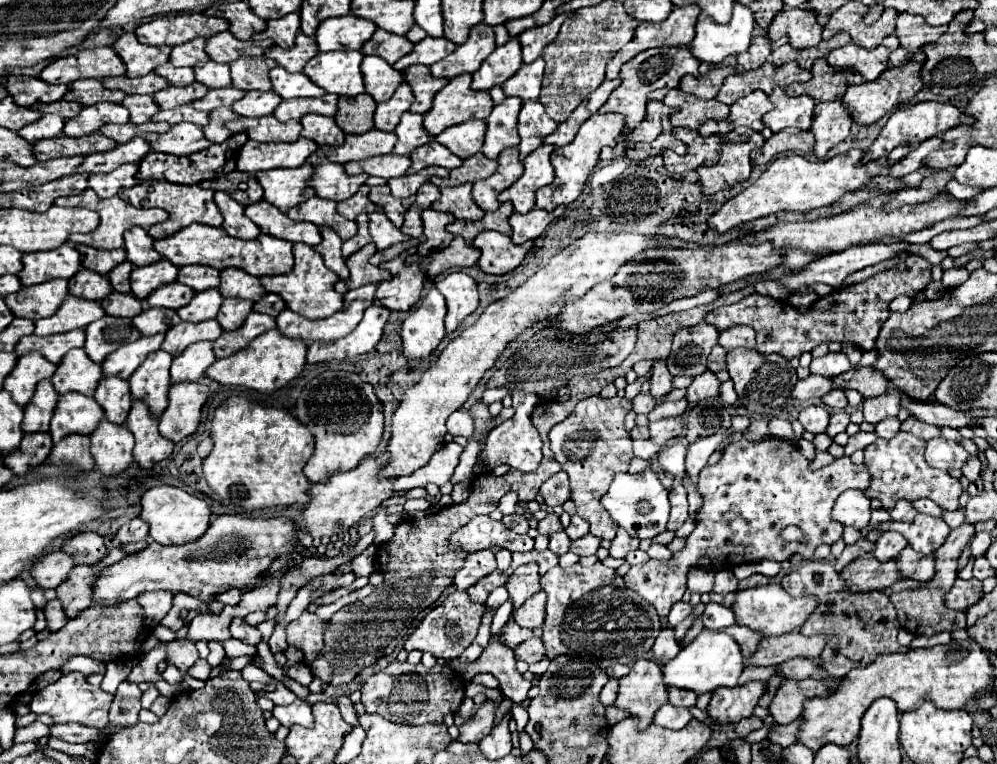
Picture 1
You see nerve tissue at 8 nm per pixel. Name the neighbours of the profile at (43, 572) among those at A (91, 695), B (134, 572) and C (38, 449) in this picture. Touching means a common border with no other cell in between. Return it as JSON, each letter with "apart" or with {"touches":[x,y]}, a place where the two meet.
{"A":"apart","B":"apart","C":"apart"}

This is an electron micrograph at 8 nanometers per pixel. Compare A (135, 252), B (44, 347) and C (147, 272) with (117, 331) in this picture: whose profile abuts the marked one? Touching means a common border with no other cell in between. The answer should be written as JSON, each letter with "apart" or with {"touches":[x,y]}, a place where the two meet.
{"A":"apart","B":{"touches":[85,337]},"C":"apart"}

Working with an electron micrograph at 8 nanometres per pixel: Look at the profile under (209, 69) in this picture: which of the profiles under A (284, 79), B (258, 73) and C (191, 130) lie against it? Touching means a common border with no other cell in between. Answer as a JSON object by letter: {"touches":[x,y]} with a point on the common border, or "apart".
{"A":"apart","B":{"touches":[230,74]},"C":"apart"}

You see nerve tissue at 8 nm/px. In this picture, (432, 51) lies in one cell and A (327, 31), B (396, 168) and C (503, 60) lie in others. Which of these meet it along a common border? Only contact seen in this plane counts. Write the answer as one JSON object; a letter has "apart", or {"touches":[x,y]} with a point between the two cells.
{"A":"apart","B":"apart","C":"apart"}

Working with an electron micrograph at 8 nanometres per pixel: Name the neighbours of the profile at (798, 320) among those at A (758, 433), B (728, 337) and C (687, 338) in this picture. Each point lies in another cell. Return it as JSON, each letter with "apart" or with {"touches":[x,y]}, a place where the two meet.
{"A":"apart","B":{"touches":[744,325]},"C":{"touches":[711,324]}}

